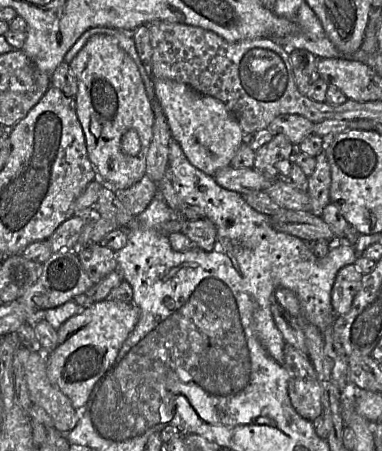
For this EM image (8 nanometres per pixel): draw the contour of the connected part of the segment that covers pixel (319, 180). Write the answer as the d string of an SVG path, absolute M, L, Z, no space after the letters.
M322 150L315 159L315 170L307 177L307 193L311 202L310 212L322 216L324 208L330 203L331 169L325 150Z

